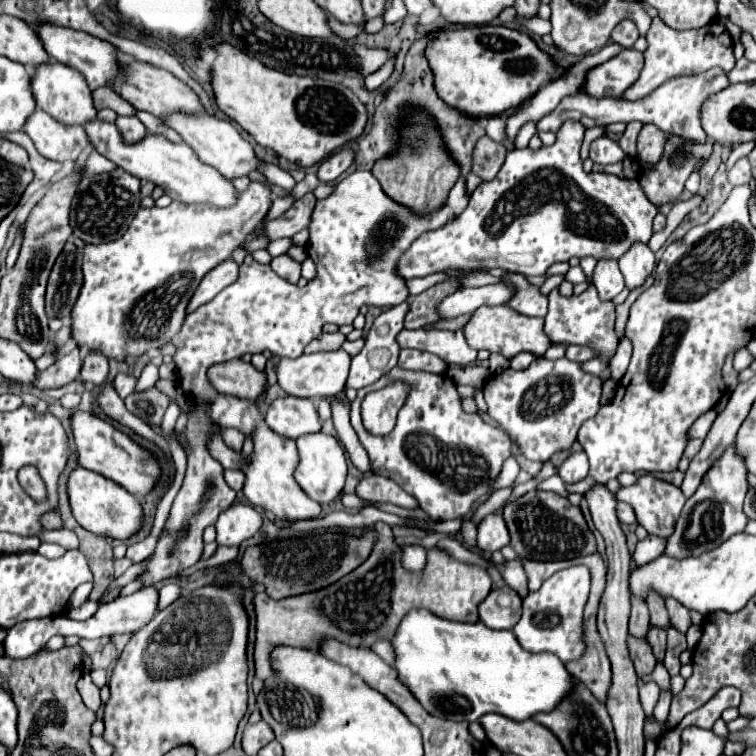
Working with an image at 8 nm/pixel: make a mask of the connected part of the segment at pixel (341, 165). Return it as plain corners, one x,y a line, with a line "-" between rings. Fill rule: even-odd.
349,148
335,152
333,156
329,156
327,160
321,162
319,172
317,172
319,180
321,182
335,182
353,164
353,160
355,160
355,152

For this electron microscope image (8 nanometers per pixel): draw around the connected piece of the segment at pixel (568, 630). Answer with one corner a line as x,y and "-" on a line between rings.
571,566
555,572
537,592
529,592
523,598
523,616
513,628
519,644
529,652
551,652
565,664
581,656
581,652
585,652
581,618
589,594
589,584
589,570
585,566

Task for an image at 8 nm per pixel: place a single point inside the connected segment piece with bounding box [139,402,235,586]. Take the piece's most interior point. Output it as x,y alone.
204,495

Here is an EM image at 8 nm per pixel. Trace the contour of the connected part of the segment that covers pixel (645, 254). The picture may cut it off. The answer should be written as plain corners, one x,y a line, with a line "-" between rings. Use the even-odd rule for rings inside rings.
635,244
621,260
619,260
619,270
625,278
625,286
629,290
635,290
645,284
645,280
653,274
655,268
655,254
643,246

